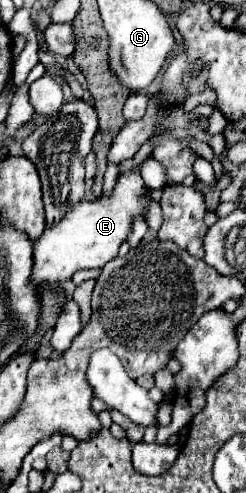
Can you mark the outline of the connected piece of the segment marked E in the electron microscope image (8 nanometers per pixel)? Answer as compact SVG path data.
M138 166L126 170L118 176L116 188L110 198L98 198L96 202L80 202L78 206L70 208L66 216L54 226L46 228L44 234L34 242L34 266L32 266L32 284L34 286L56 286L72 280L74 272L86 268L102 268L108 260L118 254L118 246L126 240L132 218L142 216L140 198L148 196L150 190L142 184L138 174Z

